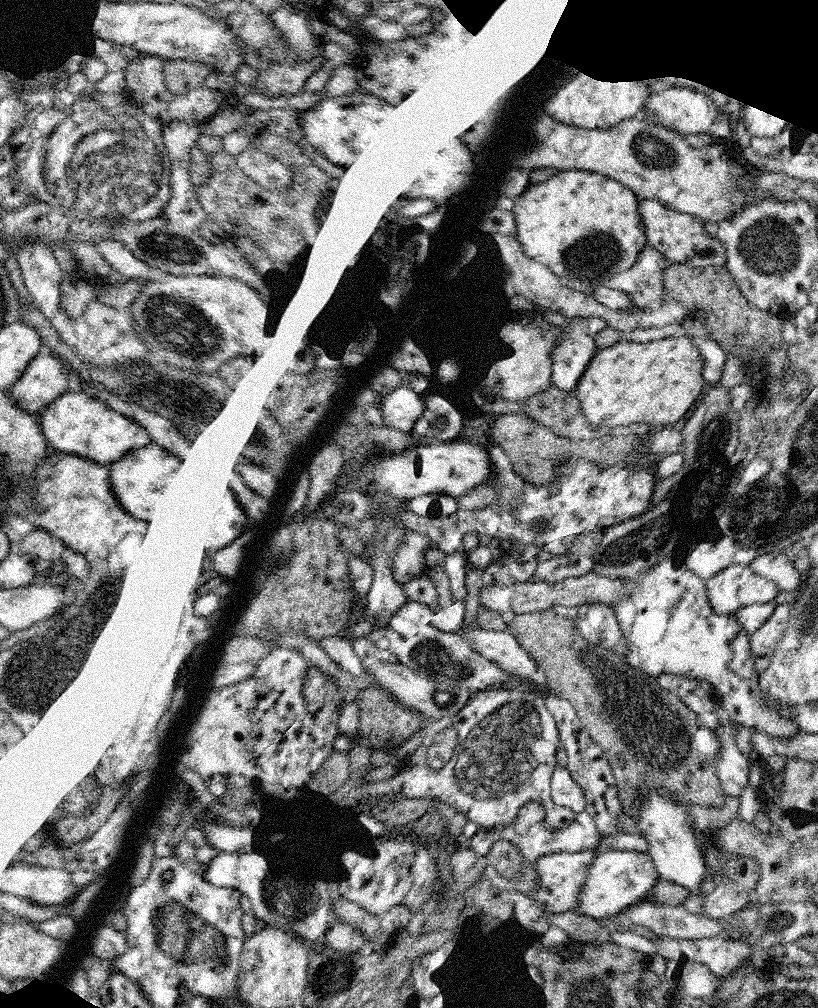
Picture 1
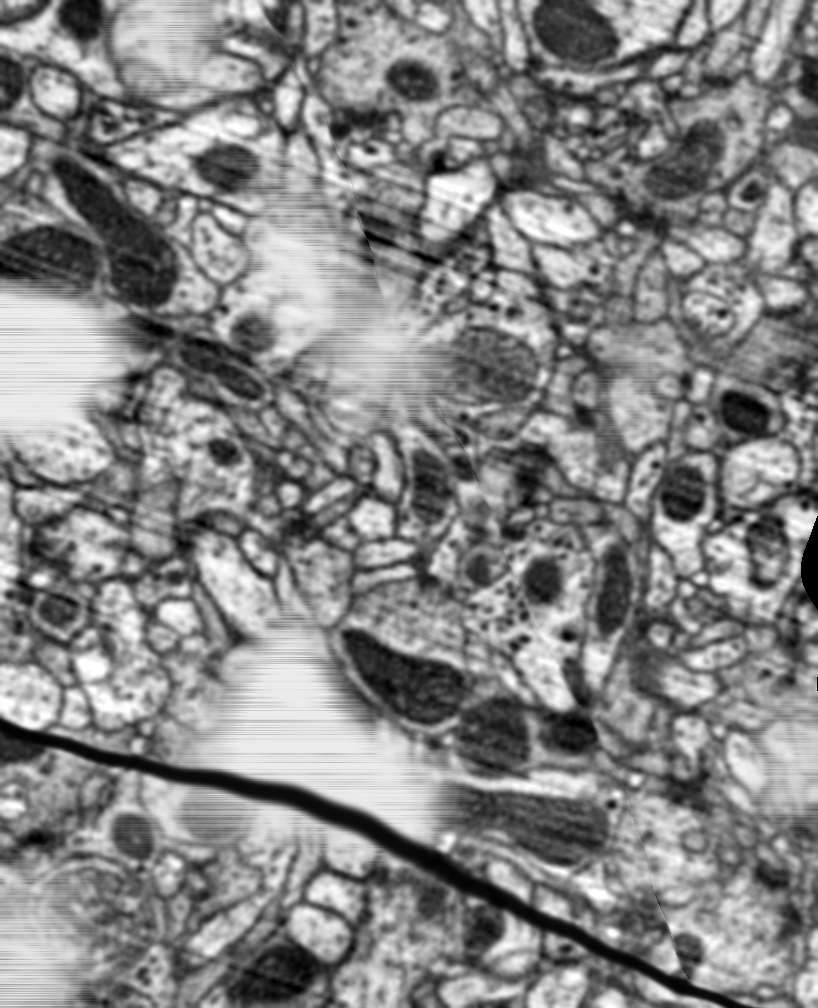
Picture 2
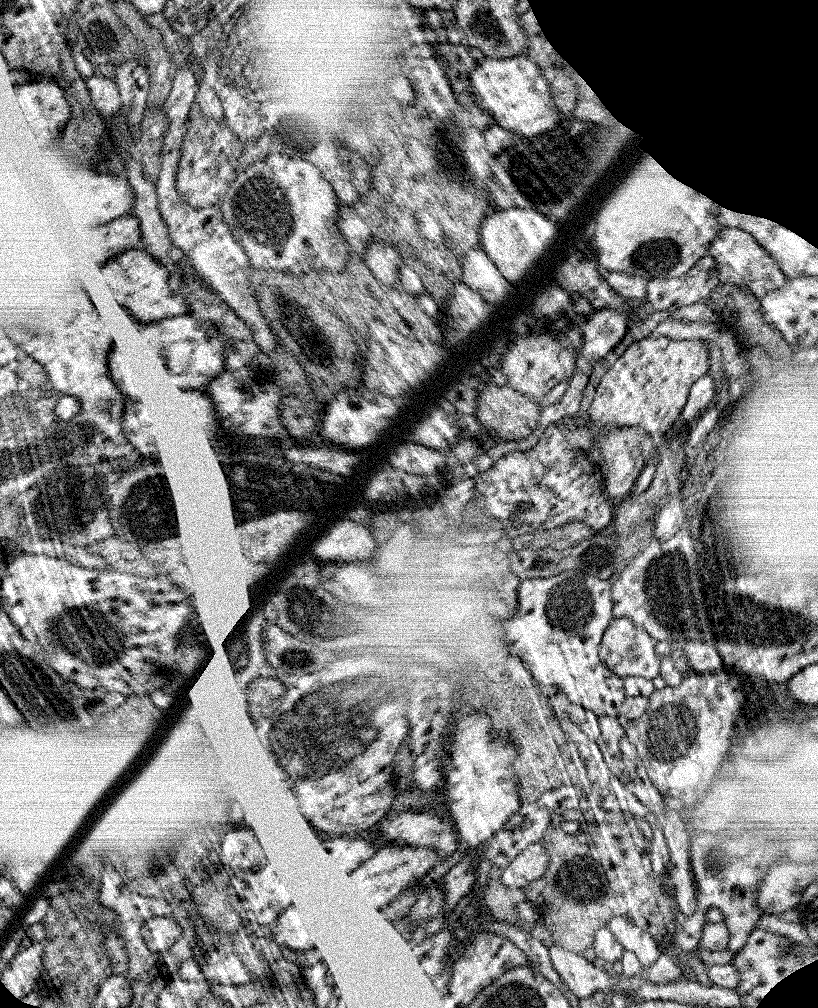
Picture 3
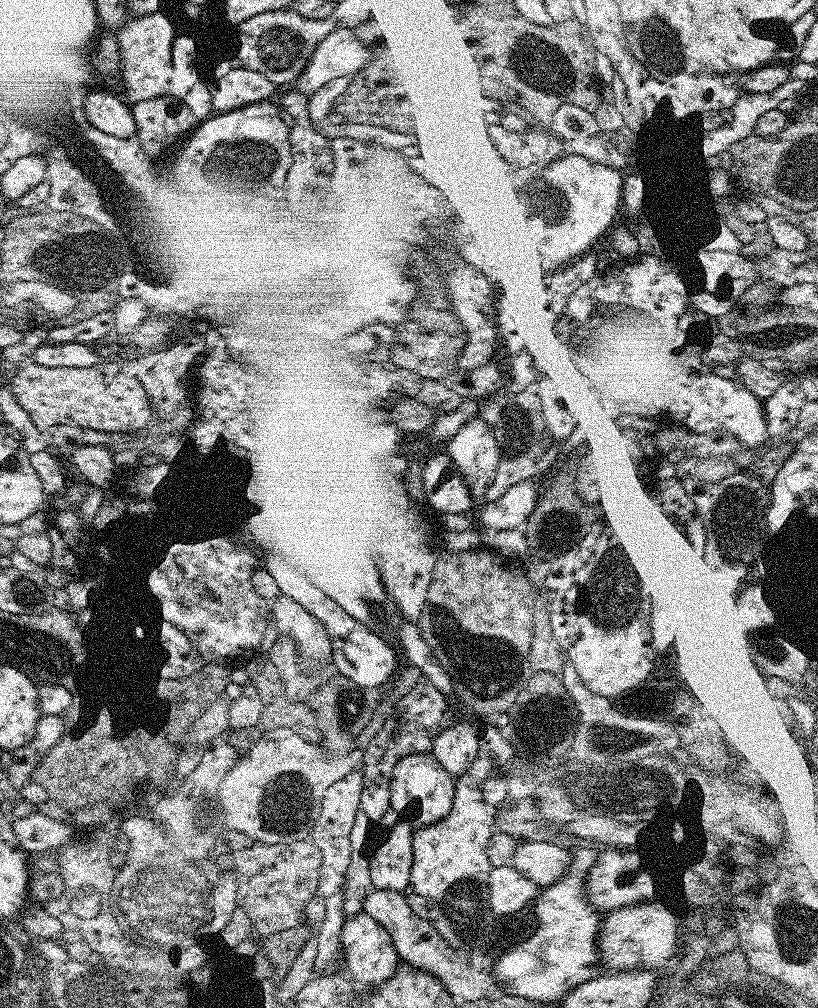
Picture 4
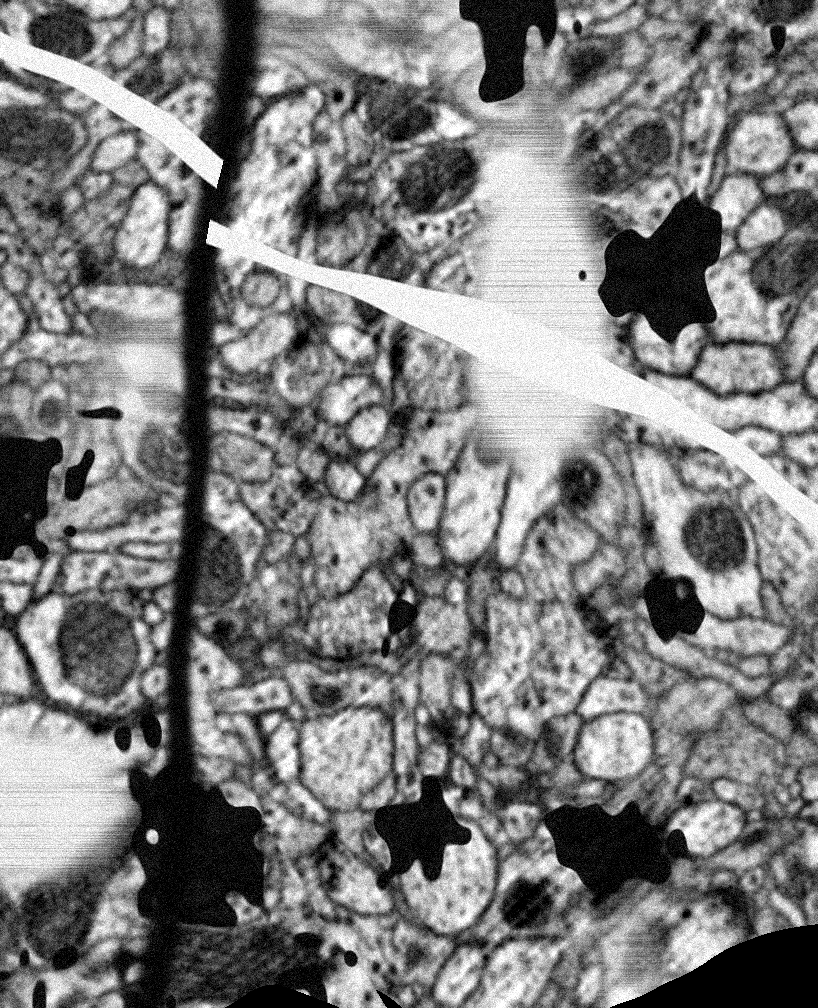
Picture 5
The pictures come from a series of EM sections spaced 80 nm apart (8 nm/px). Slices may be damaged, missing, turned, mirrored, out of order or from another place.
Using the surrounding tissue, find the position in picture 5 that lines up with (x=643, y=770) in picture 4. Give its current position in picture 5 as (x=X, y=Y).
(x=621, y=140)

